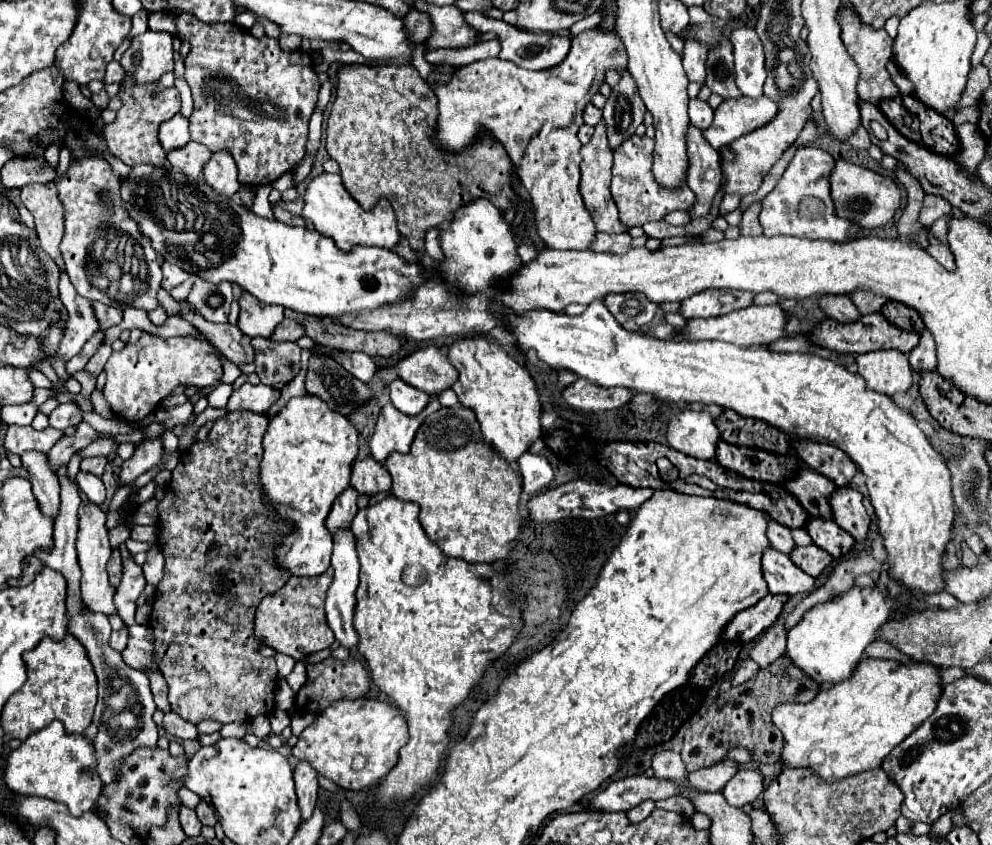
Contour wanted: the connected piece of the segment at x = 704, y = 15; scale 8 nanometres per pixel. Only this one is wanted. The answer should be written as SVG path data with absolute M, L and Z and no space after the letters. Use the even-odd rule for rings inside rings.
M701 6L688 7L690 24L703 24L706 22L712 22L715 24L718 19L710 16Z

